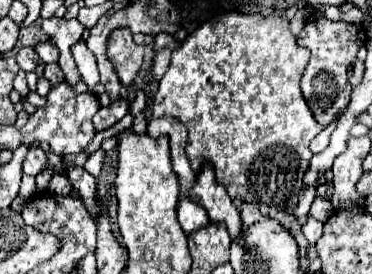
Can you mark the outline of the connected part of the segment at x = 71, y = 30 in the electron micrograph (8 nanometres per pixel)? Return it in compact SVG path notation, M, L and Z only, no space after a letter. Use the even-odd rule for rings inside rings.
M48 18L48 20L42 20L42 30L46 32L46 36L58 46L60 50L60 68L64 70L66 74L66 82L74 84L80 80L80 74L76 70L76 62L70 54L70 48L72 44L76 44L80 38L82 38L82 32L84 32L84 26L72 18L72 20L66 20L66 18Z

